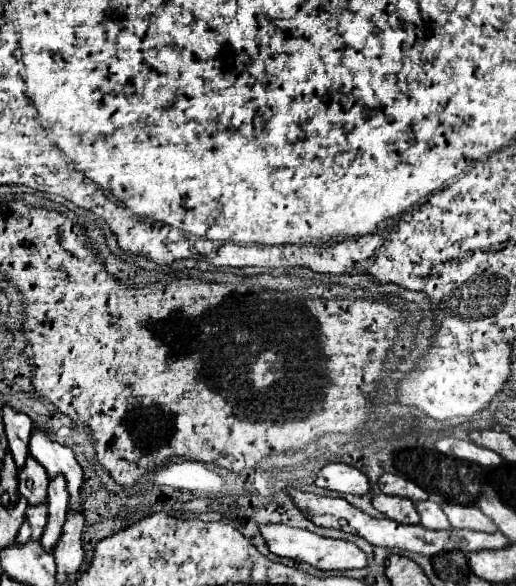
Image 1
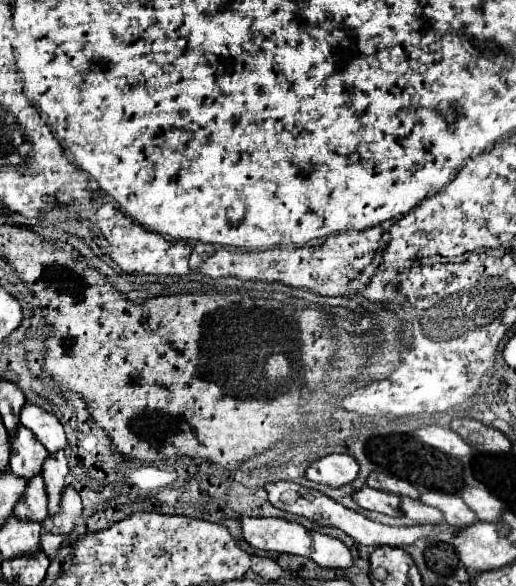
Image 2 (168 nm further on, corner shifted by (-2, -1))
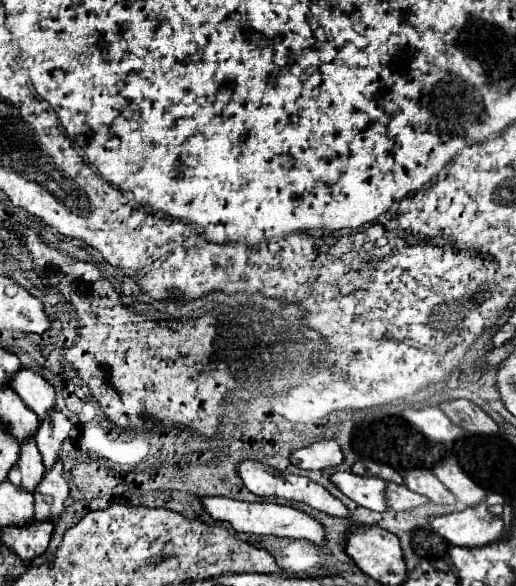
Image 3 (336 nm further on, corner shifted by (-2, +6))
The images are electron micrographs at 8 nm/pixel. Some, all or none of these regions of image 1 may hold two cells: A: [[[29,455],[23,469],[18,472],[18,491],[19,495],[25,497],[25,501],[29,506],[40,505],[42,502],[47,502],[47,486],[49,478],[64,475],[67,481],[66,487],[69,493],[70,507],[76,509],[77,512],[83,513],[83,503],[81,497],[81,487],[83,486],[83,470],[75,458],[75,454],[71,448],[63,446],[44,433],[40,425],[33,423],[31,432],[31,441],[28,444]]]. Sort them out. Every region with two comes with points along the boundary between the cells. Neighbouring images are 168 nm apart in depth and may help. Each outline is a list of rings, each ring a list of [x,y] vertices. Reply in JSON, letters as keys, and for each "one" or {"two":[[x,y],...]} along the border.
{"A":{"two":[[29,455],[43,467],[49,477]]}}

